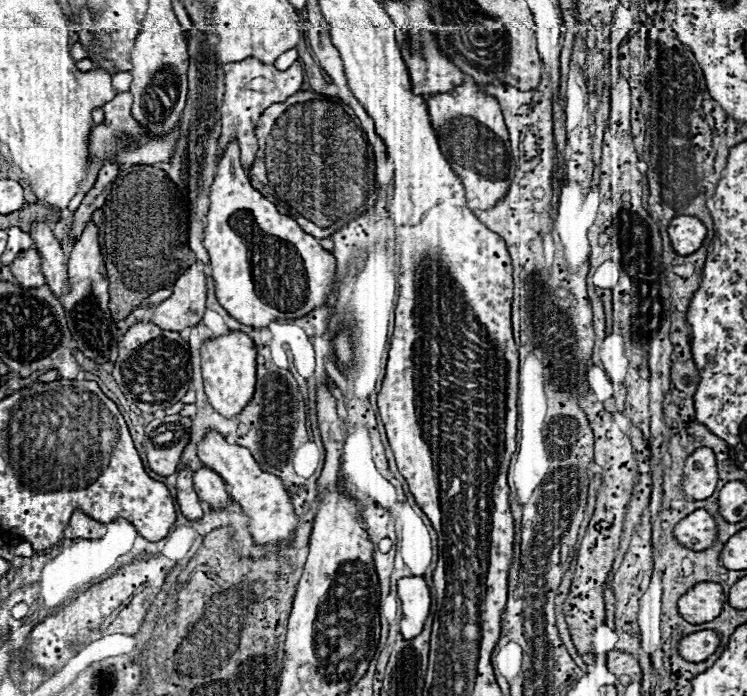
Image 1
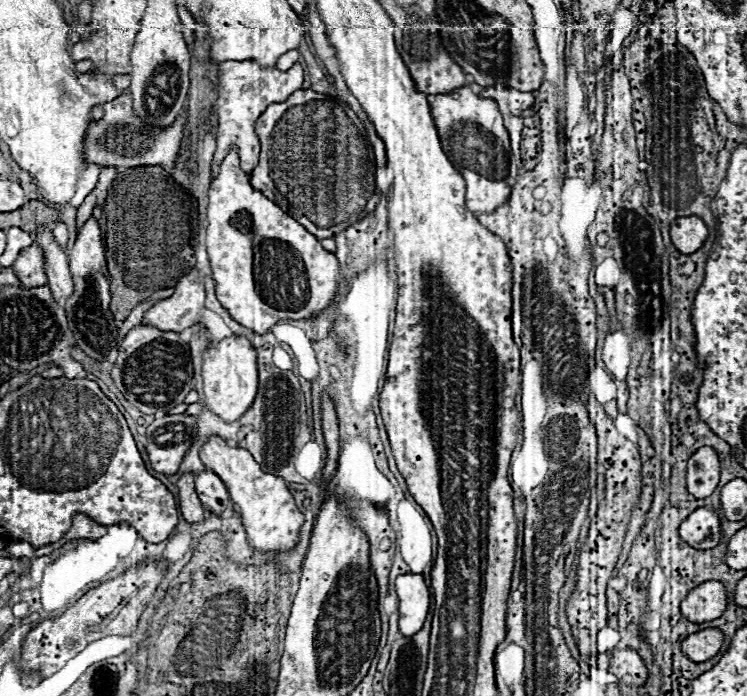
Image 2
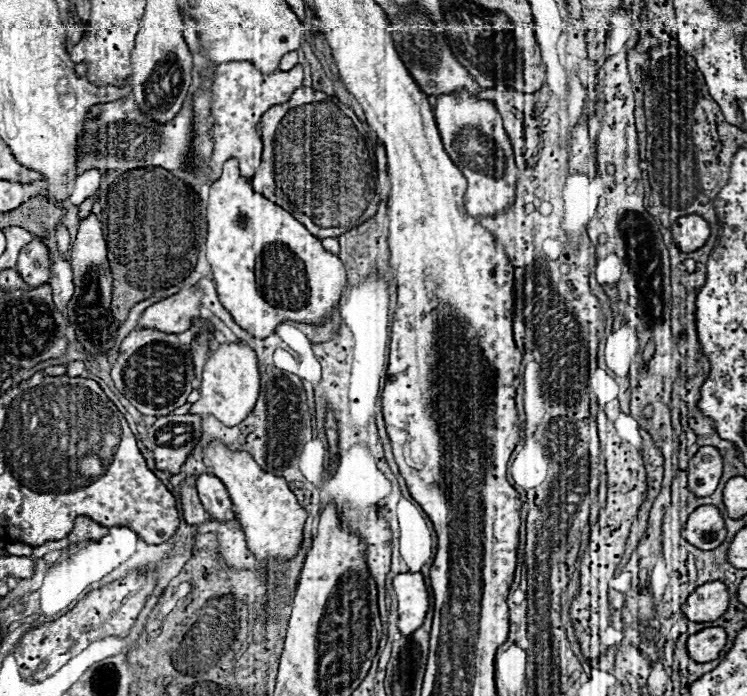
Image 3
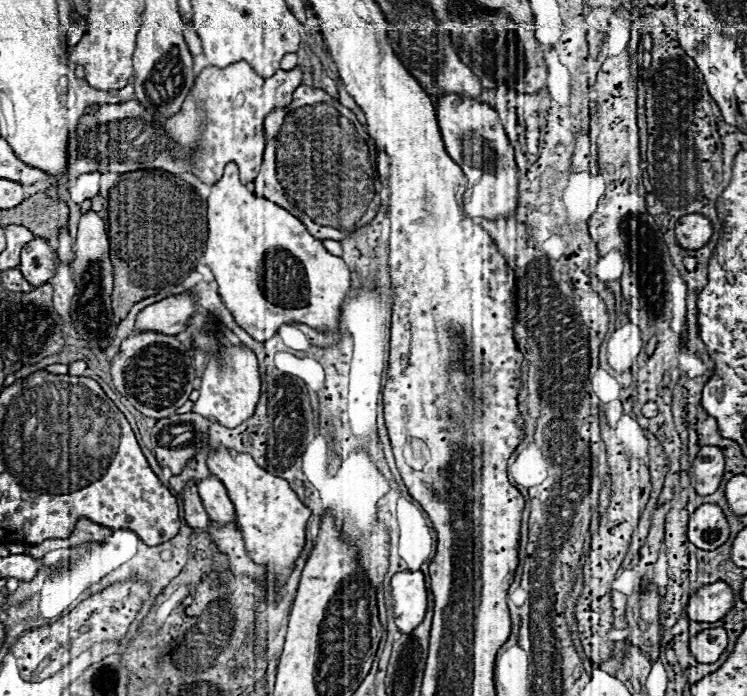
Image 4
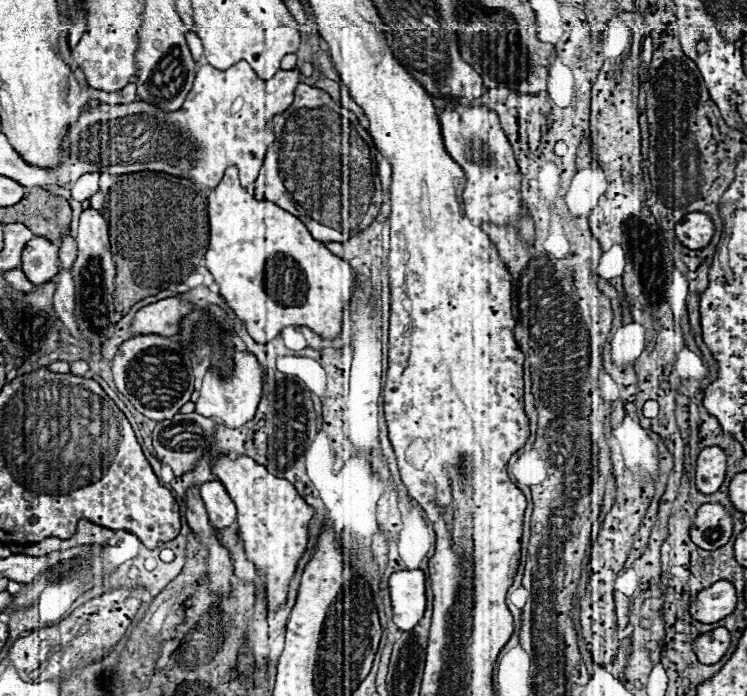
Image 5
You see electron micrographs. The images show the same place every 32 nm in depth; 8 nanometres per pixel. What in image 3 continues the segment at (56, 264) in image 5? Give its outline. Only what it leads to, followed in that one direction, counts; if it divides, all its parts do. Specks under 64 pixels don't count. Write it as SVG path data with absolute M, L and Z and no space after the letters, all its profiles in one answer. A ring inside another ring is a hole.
M40 240L30 242L28 246L24 246L20 250L18 262L14 266L20 274L20 278L36 288L40 284L48 282L48 248L44 248L44 244L40 244Z

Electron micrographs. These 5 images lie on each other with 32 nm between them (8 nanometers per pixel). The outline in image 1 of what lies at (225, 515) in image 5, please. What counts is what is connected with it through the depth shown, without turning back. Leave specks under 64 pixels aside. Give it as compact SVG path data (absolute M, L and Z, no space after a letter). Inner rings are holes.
M210 468L194 470L194 490L212 508L224 508L230 500L224 480L220 480L220 476L216 476Z

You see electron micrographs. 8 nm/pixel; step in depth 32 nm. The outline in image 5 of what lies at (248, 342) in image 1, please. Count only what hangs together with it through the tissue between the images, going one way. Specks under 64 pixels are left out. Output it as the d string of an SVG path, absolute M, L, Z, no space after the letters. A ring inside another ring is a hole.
M236 348L230 350L230 366L232 366L232 370L224 378L220 376L220 372L214 366L208 368L194 412L202 414L206 418L218 418L228 428L238 428L238 426L246 424L248 420L252 420L252 416L256 414L260 394L262 394L262 370L252 352L238 352Z

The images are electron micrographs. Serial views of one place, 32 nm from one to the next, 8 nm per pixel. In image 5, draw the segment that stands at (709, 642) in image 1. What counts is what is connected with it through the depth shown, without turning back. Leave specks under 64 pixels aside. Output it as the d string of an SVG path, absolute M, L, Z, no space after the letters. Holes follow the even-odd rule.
M716 628L700 634L694 640L694 654L702 664L716 664L730 646L730 634L726 628Z

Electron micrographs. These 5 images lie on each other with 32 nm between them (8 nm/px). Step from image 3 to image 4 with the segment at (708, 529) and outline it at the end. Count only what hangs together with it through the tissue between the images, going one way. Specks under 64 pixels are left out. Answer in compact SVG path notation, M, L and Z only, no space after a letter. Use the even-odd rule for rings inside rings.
M702 504L688 520L686 536L694 546L702 550L718 548L728 540L728 534L730 530L726 516L716 504Z

